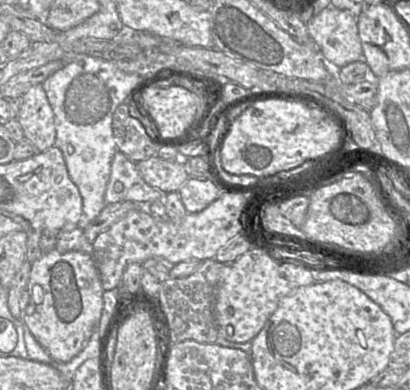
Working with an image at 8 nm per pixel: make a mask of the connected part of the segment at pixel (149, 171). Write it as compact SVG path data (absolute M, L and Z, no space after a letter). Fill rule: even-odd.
M154 155L136 162L137 170L144 181L163 193L176 192L189 178L181 161L166 161Z

